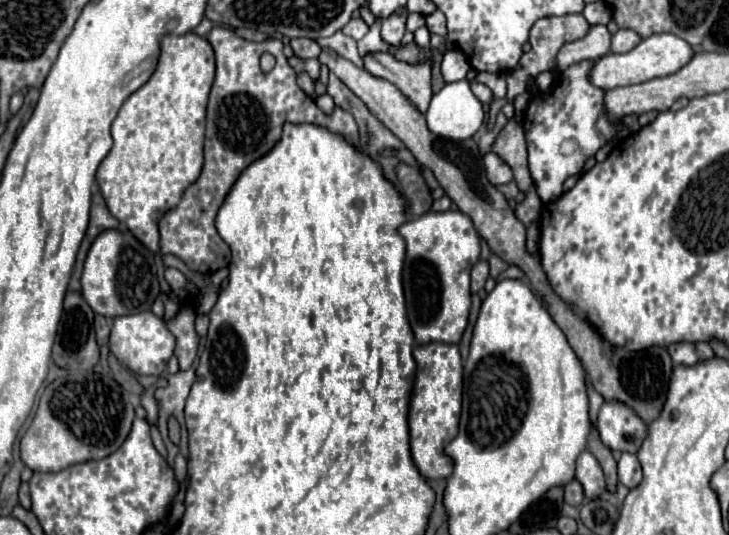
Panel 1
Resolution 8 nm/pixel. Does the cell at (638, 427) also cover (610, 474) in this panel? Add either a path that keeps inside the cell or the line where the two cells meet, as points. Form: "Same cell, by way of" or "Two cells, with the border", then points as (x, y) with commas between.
Two cells, with the border (596, 429), (596, 431), (598, 431), (599, 433), (600, 441), (610, 451), (614, 453)

